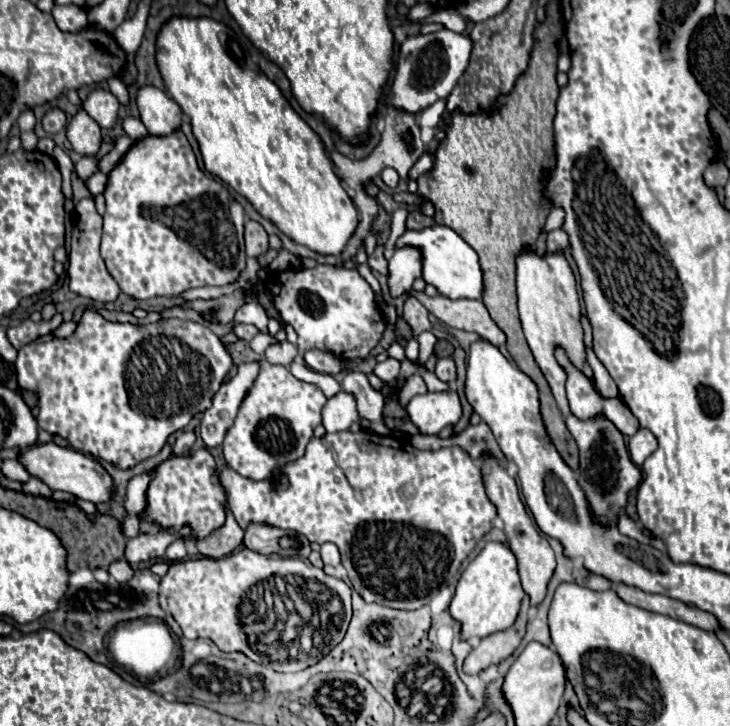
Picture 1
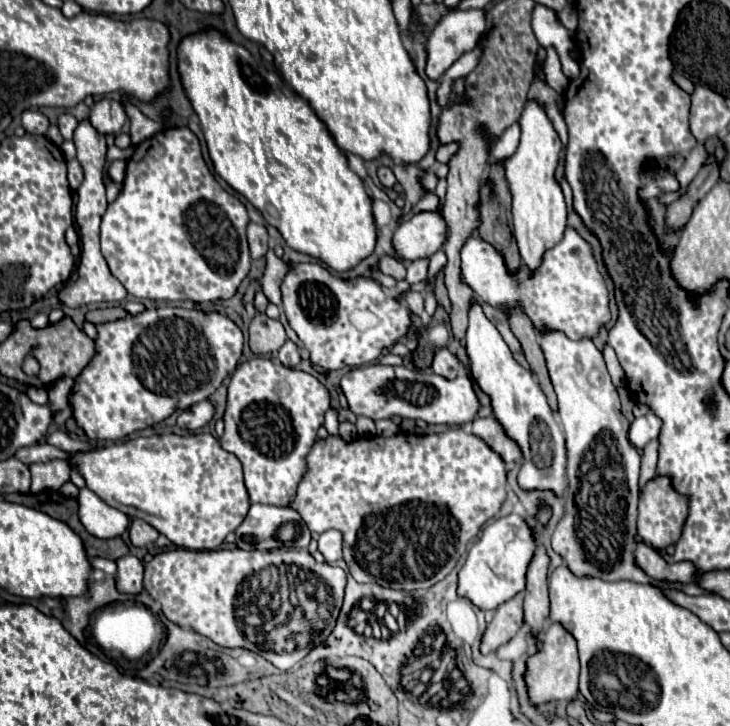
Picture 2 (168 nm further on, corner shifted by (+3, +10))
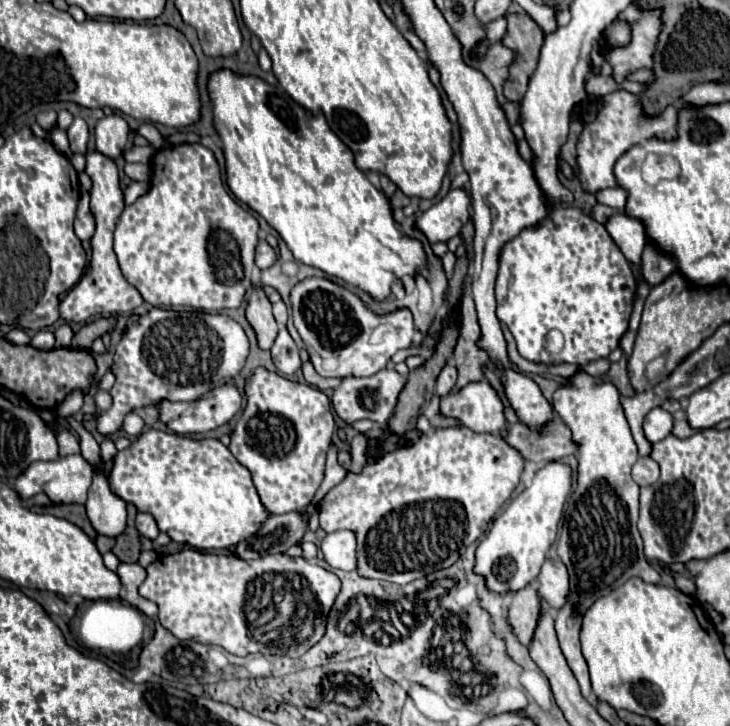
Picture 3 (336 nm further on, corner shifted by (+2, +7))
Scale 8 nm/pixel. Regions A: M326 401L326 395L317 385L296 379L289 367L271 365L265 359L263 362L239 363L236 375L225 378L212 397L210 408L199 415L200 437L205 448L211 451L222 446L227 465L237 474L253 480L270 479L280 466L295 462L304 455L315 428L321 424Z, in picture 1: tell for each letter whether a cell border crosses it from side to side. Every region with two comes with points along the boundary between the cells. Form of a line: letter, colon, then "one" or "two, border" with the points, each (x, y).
A: two, border (261, 362), (259, 372), (247, 395), (241, 402), (233, 423), (226, 431), (222, 445)

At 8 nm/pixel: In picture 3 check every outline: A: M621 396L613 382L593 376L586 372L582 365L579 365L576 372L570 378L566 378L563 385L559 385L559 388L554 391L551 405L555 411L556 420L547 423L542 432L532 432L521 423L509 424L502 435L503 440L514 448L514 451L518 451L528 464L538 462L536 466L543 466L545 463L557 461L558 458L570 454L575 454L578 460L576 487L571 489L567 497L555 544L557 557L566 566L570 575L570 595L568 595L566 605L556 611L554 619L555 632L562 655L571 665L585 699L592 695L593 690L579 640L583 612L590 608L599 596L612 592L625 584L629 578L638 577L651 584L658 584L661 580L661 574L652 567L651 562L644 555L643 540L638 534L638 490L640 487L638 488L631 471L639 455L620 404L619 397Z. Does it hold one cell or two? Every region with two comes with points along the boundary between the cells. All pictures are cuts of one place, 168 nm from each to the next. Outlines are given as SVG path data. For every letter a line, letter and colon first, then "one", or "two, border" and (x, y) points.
A: two, border (556, 420), (558, 419), (569, 430), (570, 439), (575, 447), (575, 453)

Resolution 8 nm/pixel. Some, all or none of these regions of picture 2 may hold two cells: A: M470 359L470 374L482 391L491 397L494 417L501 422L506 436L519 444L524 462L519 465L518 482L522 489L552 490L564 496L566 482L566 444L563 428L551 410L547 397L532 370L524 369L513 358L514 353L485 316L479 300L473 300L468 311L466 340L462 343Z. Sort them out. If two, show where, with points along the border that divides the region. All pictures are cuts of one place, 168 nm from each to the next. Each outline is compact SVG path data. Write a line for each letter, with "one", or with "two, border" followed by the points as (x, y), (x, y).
A: one

